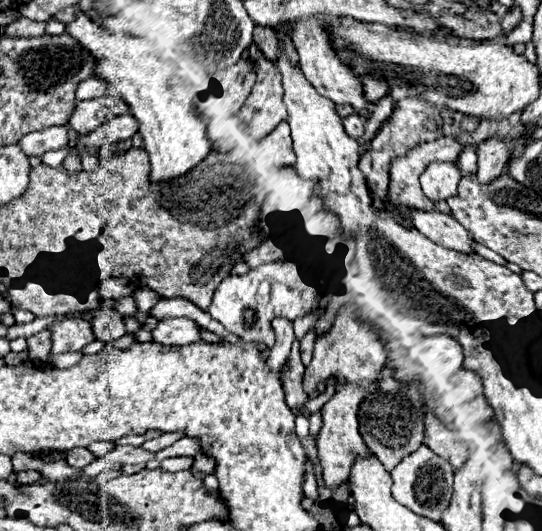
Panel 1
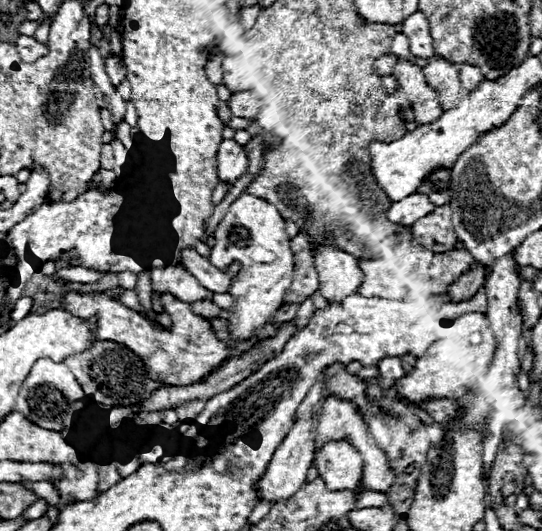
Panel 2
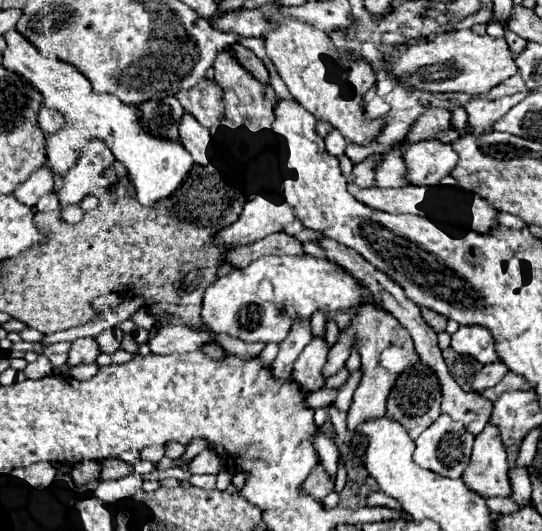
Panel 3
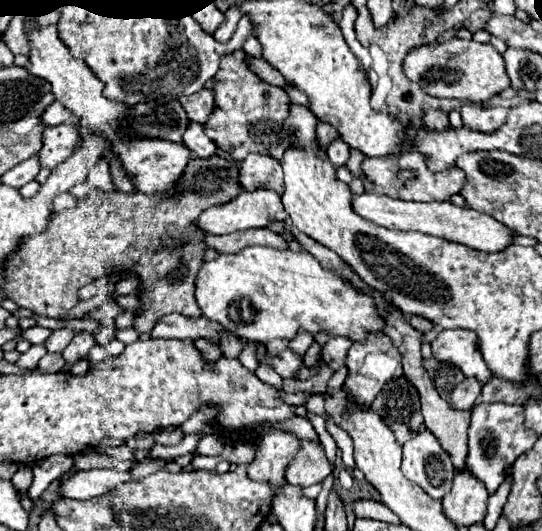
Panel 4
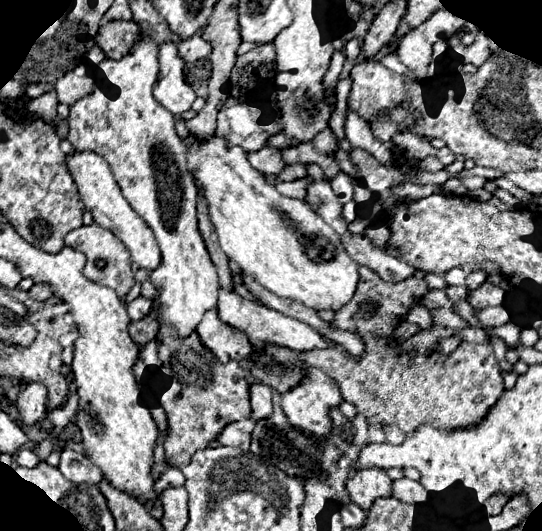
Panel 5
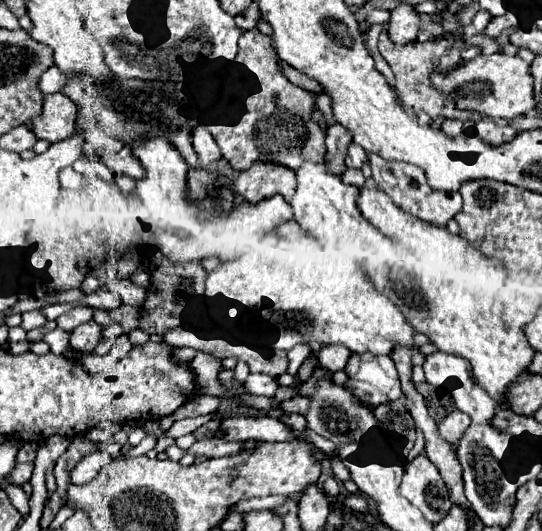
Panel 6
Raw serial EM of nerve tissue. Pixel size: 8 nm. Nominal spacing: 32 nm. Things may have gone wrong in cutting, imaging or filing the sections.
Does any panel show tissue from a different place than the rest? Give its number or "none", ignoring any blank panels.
none

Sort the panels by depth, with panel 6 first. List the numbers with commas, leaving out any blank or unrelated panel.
6, 5, 4, 3, 2, 1

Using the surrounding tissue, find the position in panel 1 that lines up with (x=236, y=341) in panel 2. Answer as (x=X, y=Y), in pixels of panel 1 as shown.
(x=335, y=313)

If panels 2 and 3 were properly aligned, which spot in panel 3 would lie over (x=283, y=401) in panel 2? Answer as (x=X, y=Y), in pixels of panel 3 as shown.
(x=393, y=228)

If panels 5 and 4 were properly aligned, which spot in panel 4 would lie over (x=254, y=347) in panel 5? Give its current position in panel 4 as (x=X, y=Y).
(x=236, y=185)

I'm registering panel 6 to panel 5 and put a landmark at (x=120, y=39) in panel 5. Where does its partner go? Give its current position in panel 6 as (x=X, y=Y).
(x=531, y=392)

